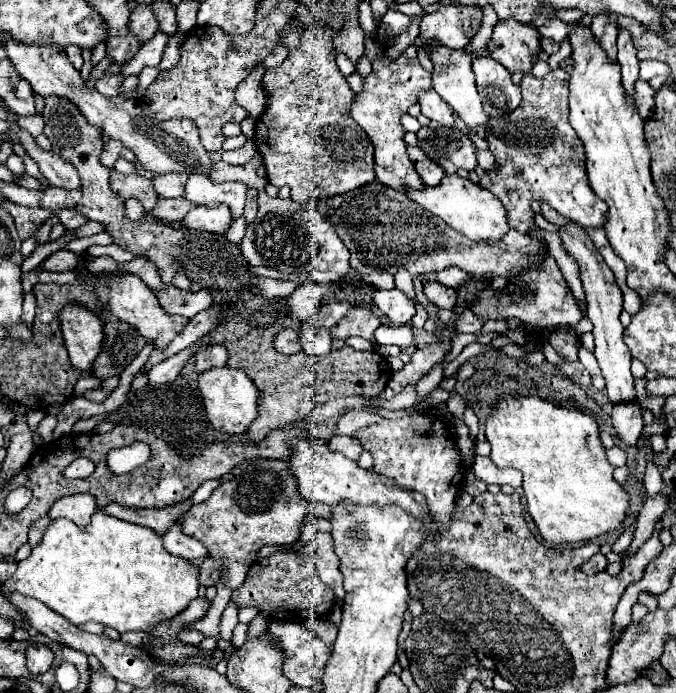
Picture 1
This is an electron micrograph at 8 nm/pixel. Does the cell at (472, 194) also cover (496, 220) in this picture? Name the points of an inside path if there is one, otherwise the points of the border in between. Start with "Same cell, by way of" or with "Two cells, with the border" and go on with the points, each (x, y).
Same cell, by way of (482, 209)

